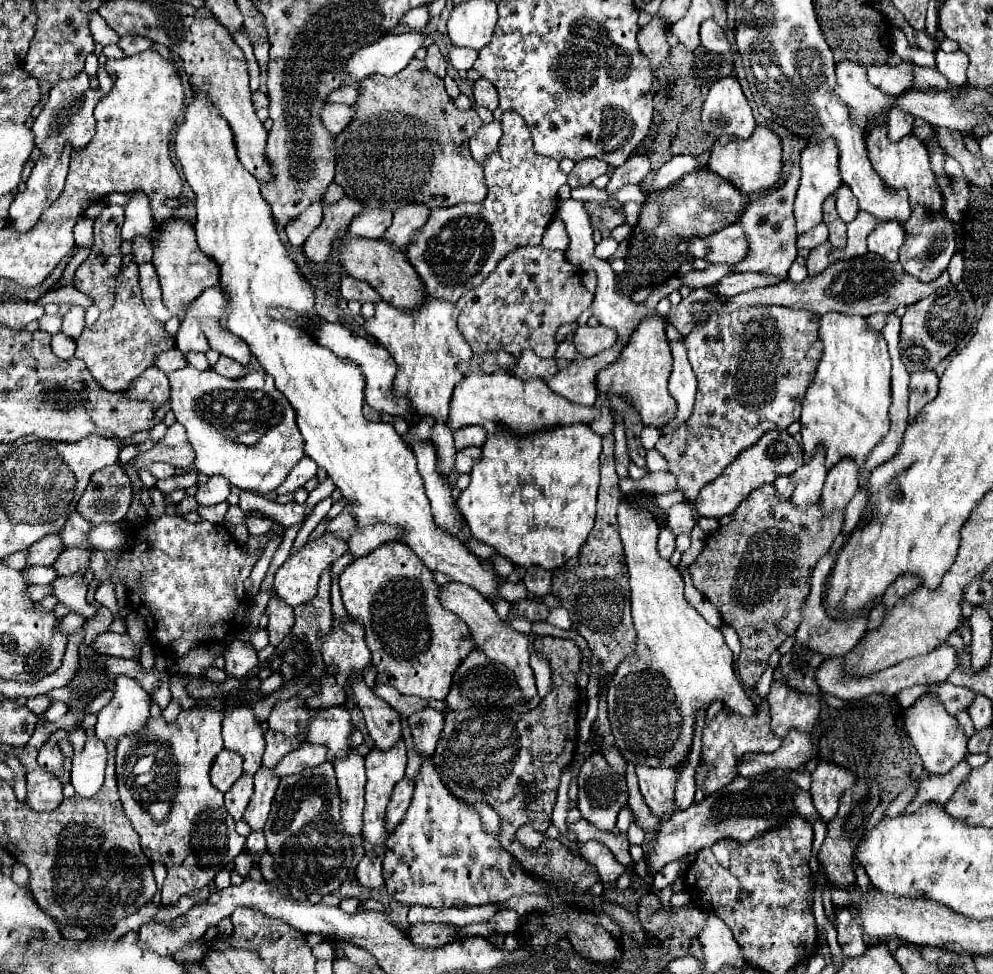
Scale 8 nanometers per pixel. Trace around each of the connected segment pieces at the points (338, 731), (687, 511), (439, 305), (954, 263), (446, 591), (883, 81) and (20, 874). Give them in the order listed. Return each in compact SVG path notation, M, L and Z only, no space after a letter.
M345 706L319 708L311 712L307 742L323 744L331 752L331 760L351 750L349 734L351 734L351 718Z
M685 500L685 502L679 502L679 504L673 504L667 512L667 526L675 532L675 534L681 534L681 532L691 532L693 526L695 526L695 518L691 514L691 504Z
M427 294L421 306L413 310L401 310L381 300L375 304L375 316L365 320L367 334L371 334L393 356L393 360L399 366L399 372L395 376L395 390L409 398L413 410L419 416L435 416L437 424L433 428L431 440L439 454L437 470L445 476L453 472L455 450L453 434L443 426L443 422L449 414L449 400L453 388L463 378L457 364L469 362L469 358L473 356L469 344L457 330L457 318L459 308L453 302Z
M955 252L955 256L951 258L951 264L949 264L949 276L951 276L951 282L957 284L961 280L961 274L963 274L963 256L959 252Z
M451 582L447 586L441 586L441 602L449 612L457 614L469 626L471 636L475 640L475 646L479 650L483 650L487 654L487 658L491 658L493 662L505 664L515 672L517 682L521 684L521 690L523 690L525 698L531 700L537 694L537 688L535 688L533 670L529 666L529 638L527 638L527 634L521 634L521 632L513 630L509 624L505 624L497 616L493 604L485 596L481 596L475 588L469 588L461 582Z
M903 62L901 68L893 68L887 64L871 64L867 66L867 80L887 96L901 96L905 90L911 88L913 82L909 66L911 62Z
M15 863L12 867L12 880L19 885L26 885L29 880L29 870L21 863Z

